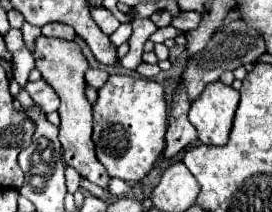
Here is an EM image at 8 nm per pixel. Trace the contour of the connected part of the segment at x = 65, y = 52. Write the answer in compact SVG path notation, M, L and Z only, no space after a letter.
M38 37L36 41L36 67L40 69L42 77L54 87L54 91L60 97L60 143L64 149L64 159L70 167L74 167L84 179L90 183L96 183L102 189L108 189L110 177L104 171L104 167L98 163L96 153L94 153L94 143L92 143L92 105L88 103L84 95L84 71L88 69L88 61L82 55L82 49L74 41L64 41L64 39L48 39L48 37Z

